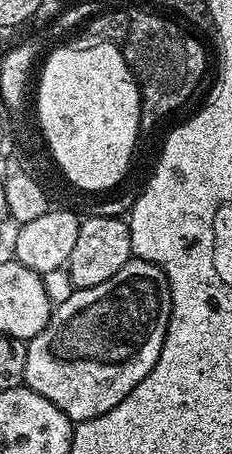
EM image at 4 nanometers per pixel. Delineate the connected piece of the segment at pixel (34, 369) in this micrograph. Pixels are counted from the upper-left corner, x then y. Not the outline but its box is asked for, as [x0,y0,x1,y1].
[25,257,171,423]

